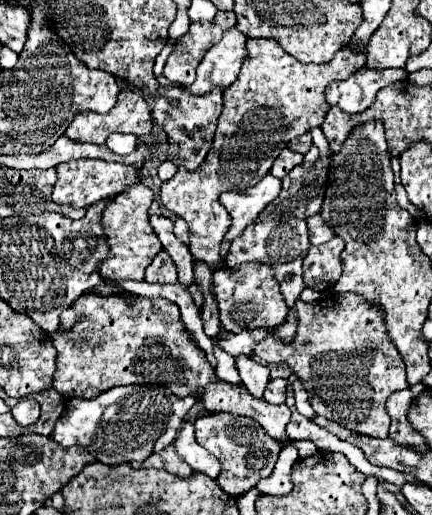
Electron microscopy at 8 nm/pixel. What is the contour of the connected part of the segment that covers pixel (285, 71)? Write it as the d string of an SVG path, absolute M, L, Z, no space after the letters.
M250 38L246 44L248 58L240 68L240 76L224 90L224 110L204 164L196 172L176 172L160 190L160 202L166 210L188 224L192 256L212 268L222 262L218 248L230 224L230 216L220 208L218 196L226 190L242 192L260 182L292 138L318 128L330 108L324 98L324 88L332 80L346 80L352 72L364 68L368 52L368 48L352 50L344 46L326 64L304 64L288 56L276 40Z

